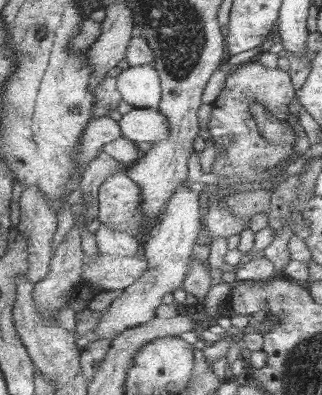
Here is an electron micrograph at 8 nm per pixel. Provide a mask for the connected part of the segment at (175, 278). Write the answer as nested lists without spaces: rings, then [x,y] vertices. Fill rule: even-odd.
[[[181,183],[176,194],[171,198],[166,208],[165,217],[151,227],[146,238],[142,239],[142,257],[148,260],[145,275],[137,279],[124,289],[120,297],[100,317],[96,333],[100,339],[115,338],[121,335],[124,330],[140,326],[156,318],[157,307],[160,307],[165,295],[183,287],[185,276],[189,272],[189,262],[192,259],[197,242],[201,233],[202,216],[200,203],[202,193],[196,193],[187,187],[187,183]]]

